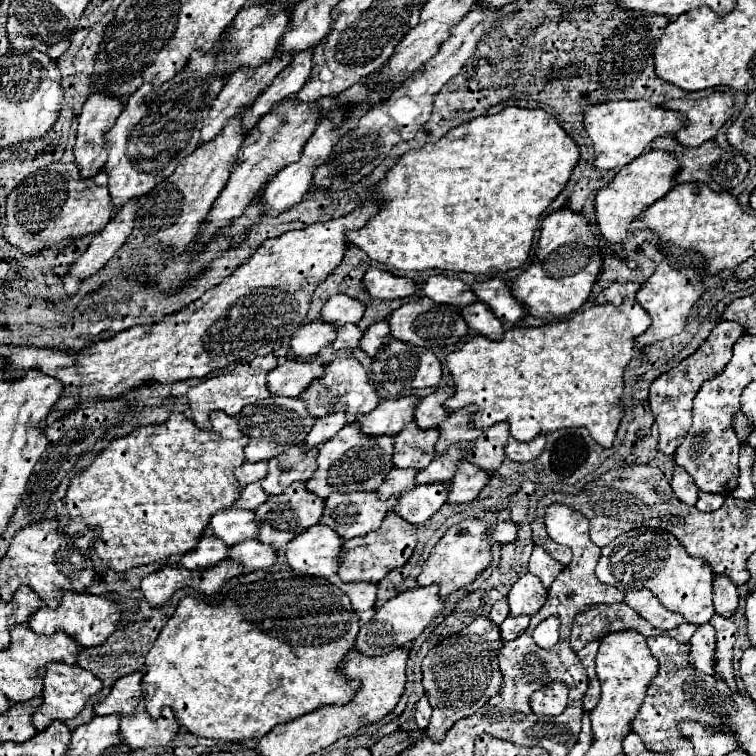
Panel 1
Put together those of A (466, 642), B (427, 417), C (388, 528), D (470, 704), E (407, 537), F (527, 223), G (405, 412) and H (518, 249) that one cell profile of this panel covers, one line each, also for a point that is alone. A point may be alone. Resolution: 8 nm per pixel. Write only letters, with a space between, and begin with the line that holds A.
A D
B
C E
F H
G

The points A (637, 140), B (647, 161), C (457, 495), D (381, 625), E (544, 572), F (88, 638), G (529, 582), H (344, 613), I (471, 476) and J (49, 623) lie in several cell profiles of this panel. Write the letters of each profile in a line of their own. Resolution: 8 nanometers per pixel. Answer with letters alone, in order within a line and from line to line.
A
B
C I
D
E
F J
G
H

